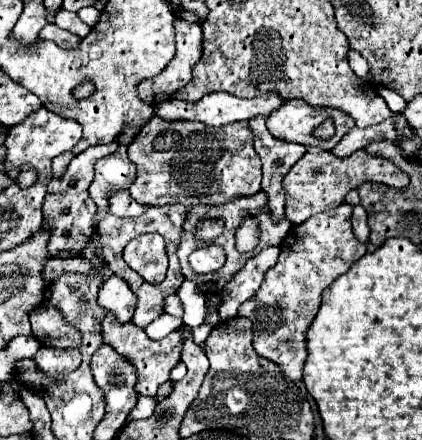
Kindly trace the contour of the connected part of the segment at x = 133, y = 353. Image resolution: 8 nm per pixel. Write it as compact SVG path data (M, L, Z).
M106 313L104 321L102 321L104 343L112 345L122 357L130 359L130 361L136 365L136 371L138 371L136 391L138 391L140 395L156 395L158 387L170 379L170 371L172 371L172 367L180 361L180 351L182 351L184 339L190 334L190 327L184 325L184 329L176 329L176 331L170 333L166 339L162 339L162 341L154 341L154 339L150 339L150 337L146 335L144 329L136 327L134 321L120 323L120 321L114 317L114 313Z

